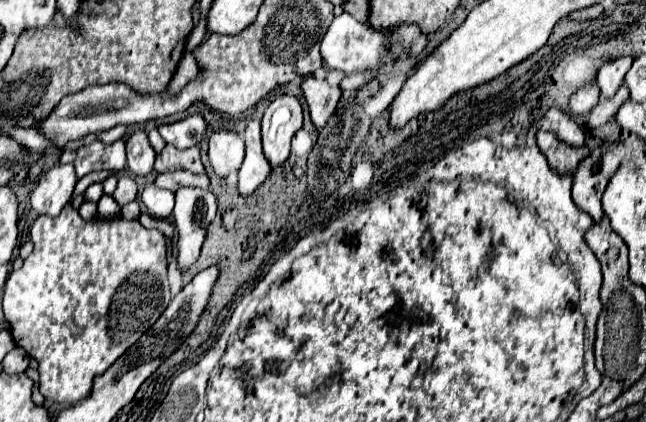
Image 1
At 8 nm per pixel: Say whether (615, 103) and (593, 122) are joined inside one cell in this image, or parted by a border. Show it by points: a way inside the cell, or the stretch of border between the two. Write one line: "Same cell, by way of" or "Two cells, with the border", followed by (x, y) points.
Same cell, by way of (604, 113)

